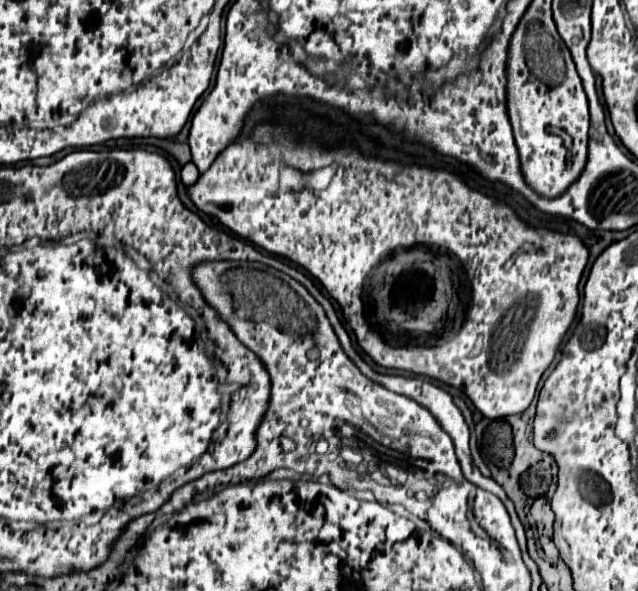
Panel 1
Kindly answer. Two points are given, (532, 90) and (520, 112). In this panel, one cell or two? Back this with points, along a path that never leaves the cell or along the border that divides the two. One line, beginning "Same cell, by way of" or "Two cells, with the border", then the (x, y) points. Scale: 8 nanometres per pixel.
Same cell, by way of (528, 86), (523, 95)

